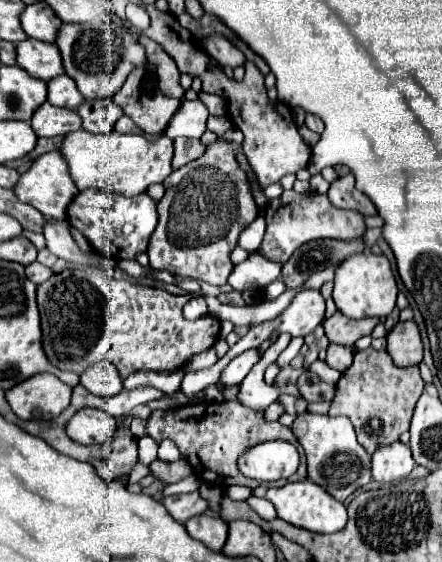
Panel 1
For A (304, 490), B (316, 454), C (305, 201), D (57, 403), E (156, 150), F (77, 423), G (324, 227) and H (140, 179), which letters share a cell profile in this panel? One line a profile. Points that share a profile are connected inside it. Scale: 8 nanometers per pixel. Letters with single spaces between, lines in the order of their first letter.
A
B
C G
D
E H
F

